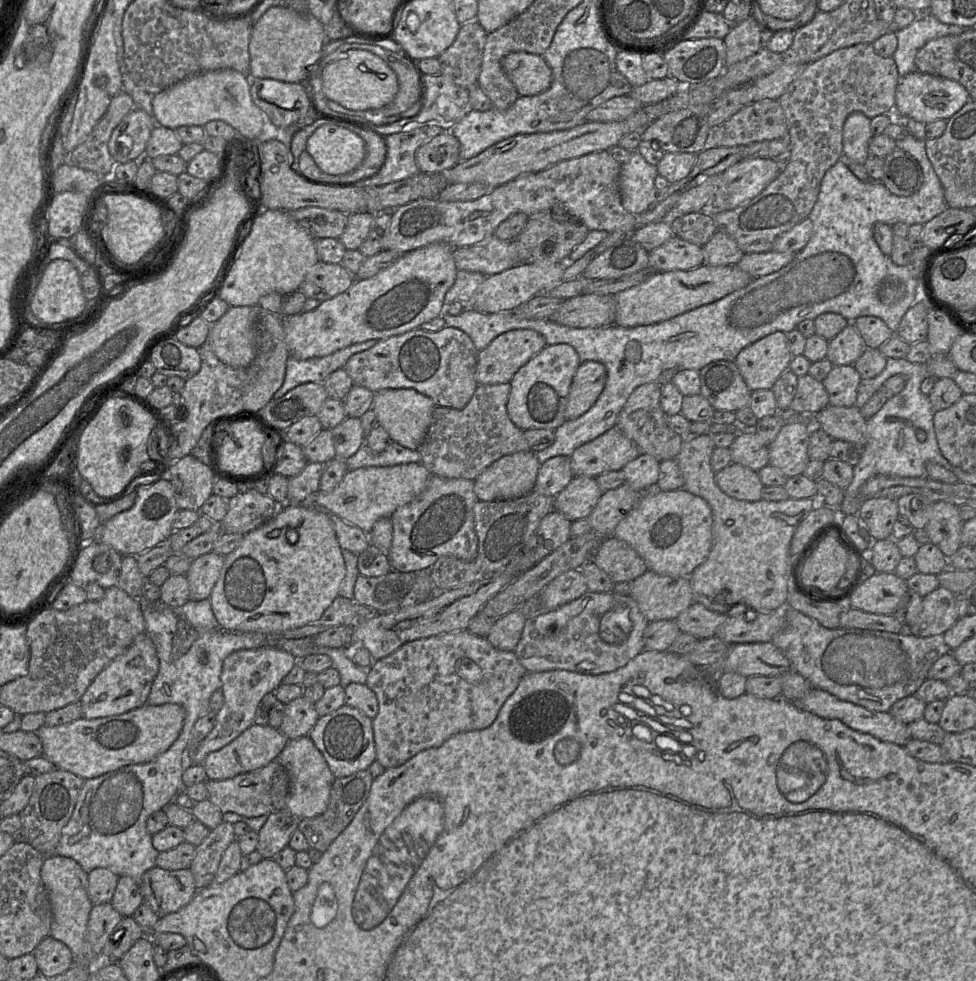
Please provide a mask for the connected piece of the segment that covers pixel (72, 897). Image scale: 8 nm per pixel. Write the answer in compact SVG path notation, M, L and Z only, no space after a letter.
M50 856L44 858L41 879L52 908L50 936L67 945L75 957L80 957L89 915L93 907L87 892L88 873L72 858Z

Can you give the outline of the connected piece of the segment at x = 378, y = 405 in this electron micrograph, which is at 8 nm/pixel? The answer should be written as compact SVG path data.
M384 389L374 393L371 409L375 412L378 425L383 427L393 442L417 450L424 441L436 405L434 401L415 389Z

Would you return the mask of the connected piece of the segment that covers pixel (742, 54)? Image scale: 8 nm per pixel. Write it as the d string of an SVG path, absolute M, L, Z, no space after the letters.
M752 15L740 23L732 24L732 28L723 39L726 67L754 55L764 46L761 31L761 25Z

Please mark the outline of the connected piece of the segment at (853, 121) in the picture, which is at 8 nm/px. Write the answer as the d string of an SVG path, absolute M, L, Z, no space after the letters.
M861 112L851 113L843 126L843 158L863 164L869 157L868 145L874 136L871 119Z

